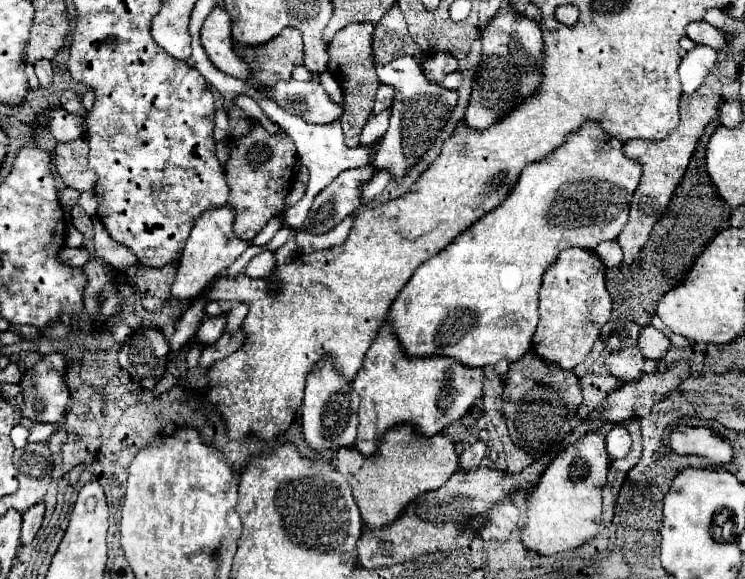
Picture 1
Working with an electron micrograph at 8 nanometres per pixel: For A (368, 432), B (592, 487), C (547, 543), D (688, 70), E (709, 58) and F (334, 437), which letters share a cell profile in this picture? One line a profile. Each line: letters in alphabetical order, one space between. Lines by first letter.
A
B C
D E
F

